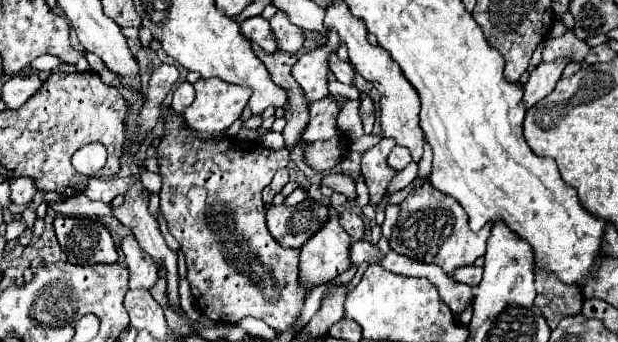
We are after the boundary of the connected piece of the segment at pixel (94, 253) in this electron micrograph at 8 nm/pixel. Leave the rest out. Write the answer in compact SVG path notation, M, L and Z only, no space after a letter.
M57 216L55 234L71 264L115 264L117 250L109 230L95 218Z

